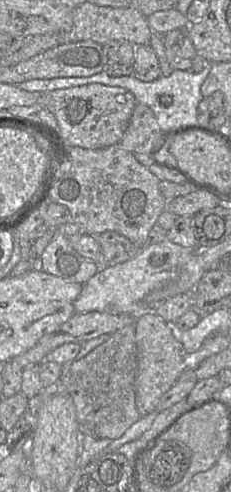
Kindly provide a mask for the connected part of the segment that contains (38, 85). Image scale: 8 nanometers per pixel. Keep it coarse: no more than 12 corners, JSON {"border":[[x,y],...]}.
{"border":[[173,70],[151,82],[134,75],[33,79],[18,86],[49,92],[98,83],[129,90],[162,130],[195,124],[209,74]]}

